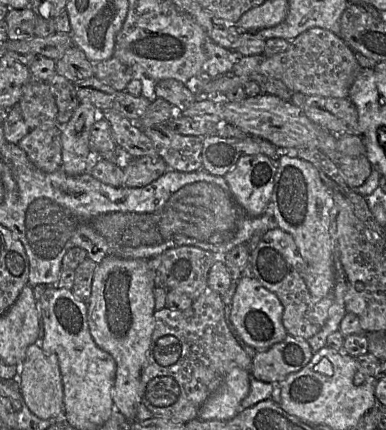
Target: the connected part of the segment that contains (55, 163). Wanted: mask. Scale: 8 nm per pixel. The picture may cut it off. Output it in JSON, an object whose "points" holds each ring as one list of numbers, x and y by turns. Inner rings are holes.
{"points":[[58,126,32,129,18,146,41,171,53,173,62,170,61,130]]}

